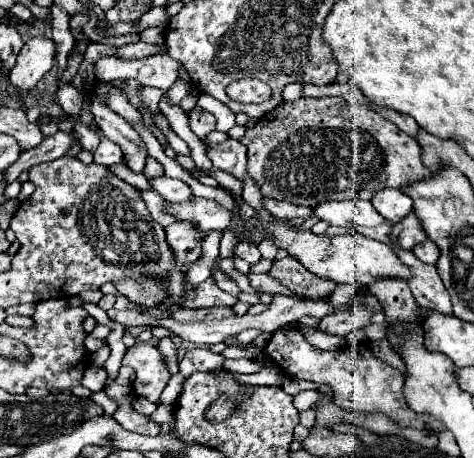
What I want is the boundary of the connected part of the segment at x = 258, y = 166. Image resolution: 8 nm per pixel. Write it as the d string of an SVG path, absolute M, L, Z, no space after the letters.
M300 97L294 103L280 103L256 127L248 129L248 177L262 189L264 197L288 201L302 207L316 207L326 201L348 199L348 191L378 191L384 187L402 189L416 181L430 179L432 173L422 163L422 147L416 139L400 131L392 121L380 117L376 111L352 105L344 97Z

